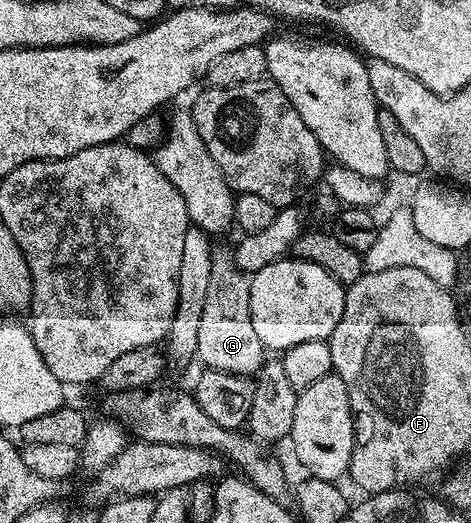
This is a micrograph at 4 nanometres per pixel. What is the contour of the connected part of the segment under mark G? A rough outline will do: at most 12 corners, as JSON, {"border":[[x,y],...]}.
{"border":[[212,255],[196,357],[254,376],[266,357],[250,320],[249,279]]}

